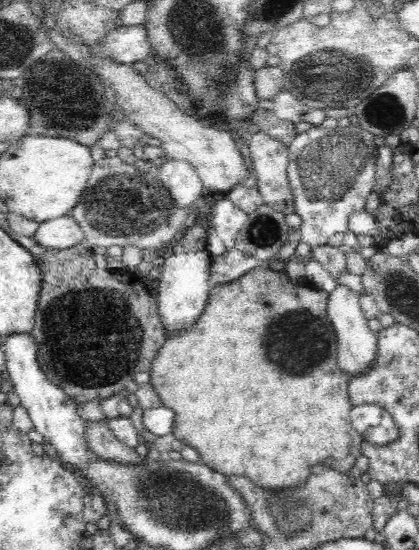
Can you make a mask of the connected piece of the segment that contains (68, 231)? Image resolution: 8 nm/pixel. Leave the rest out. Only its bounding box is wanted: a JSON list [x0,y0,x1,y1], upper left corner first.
[33,214,85,250]

